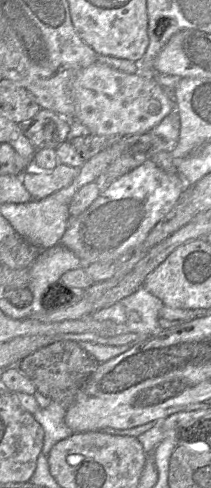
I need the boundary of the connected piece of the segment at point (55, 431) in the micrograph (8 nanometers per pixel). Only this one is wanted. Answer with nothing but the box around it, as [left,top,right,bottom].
[33,401,74,455]

